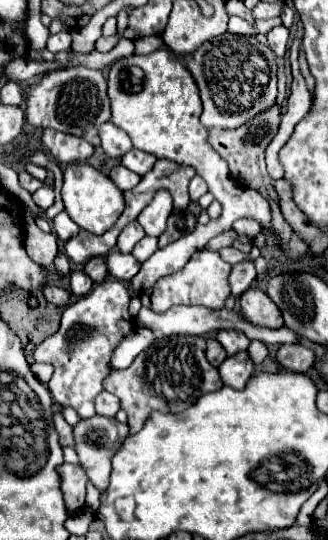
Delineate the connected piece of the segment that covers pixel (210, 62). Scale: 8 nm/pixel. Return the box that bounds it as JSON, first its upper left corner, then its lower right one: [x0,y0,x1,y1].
[183,34,277,128]

